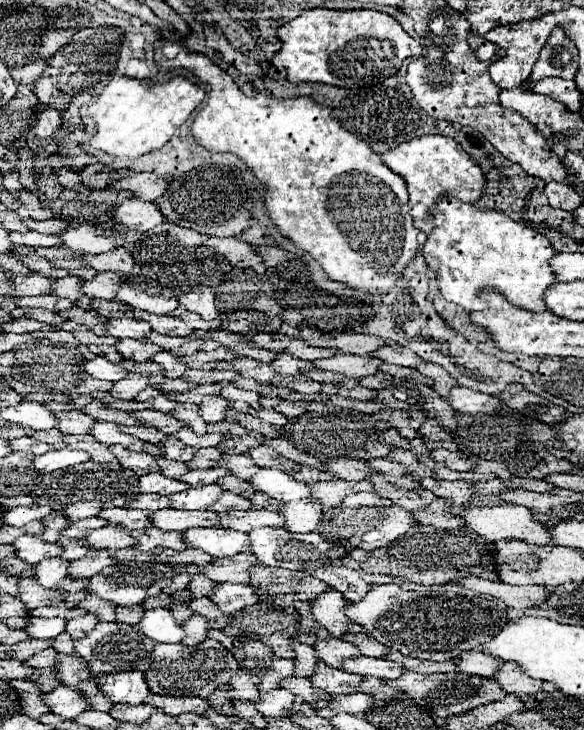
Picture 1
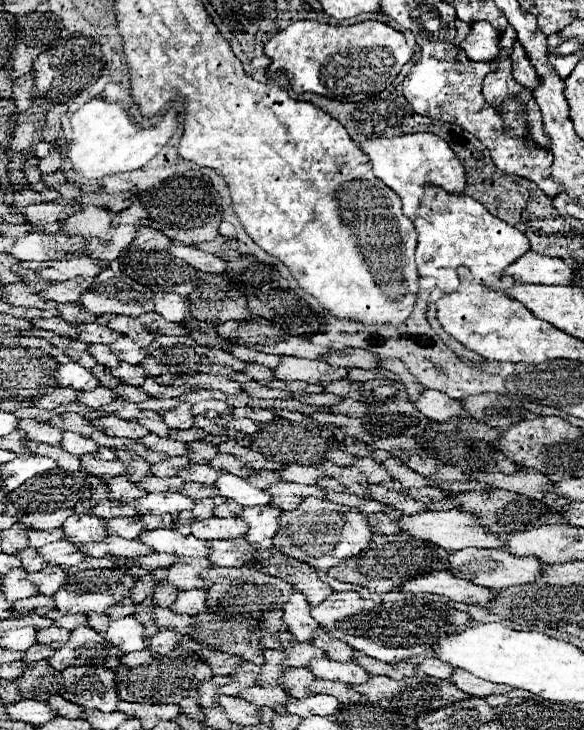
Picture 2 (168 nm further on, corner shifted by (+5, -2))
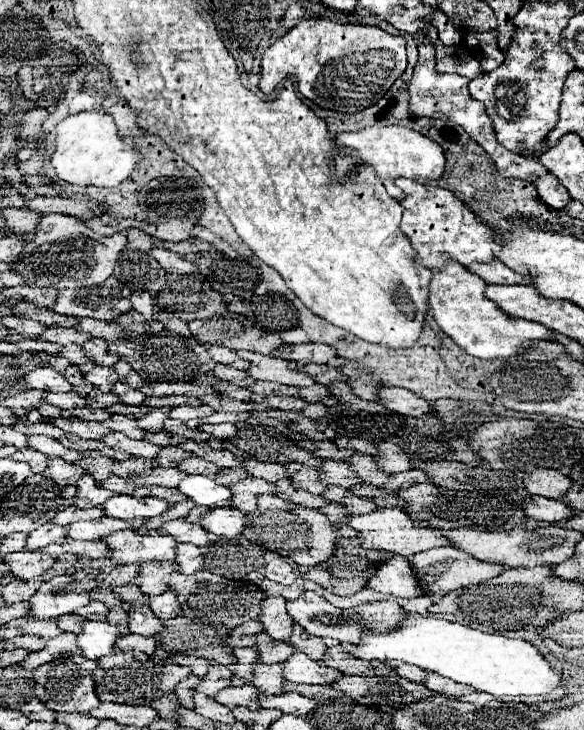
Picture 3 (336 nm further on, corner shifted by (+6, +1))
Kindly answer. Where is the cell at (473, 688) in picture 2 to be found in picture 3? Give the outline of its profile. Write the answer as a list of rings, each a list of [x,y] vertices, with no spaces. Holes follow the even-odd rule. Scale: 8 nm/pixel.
[[[428,673],[426,677],[426,687],[436,691],[436,693],[442,693],[446,697],[462,697],[462,695],[468,695],[468,693],[474,693],[476,689],[470,689],[468,685],[462,685],[462,683],[456,683],[456,681],[450,681],[448,677],[442,677],[438,673]]]

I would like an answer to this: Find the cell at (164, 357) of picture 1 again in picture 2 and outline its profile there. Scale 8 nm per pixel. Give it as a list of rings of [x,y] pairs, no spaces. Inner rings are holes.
[[[121,362],[117,368],[113,368],[111,376],[121,380],[123,384],[131,384],[131,386],[141,386],[143,380],[145,380],[141,366],[131,366],[131,364],[125,364],[125,362]]]

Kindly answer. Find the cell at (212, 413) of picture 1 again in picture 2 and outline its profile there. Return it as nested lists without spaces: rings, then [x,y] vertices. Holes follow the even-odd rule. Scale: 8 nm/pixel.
[[[179,404],[177,408],[169,410],[163,414],[163,422],[167,428],[179,428],[179,430],[187,430],[193,424],[193,416],[191,416],[191,404]]]

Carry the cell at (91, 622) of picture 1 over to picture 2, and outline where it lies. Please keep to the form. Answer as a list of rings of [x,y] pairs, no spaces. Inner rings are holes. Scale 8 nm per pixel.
[[[49,626],[49,628],[37,632],[35,642],[37,642],[37,644],[45,644],[45,646],[57,650],[57,648],[61,648],[61,646],[65,644],[67,636],[71,636],[71,632],[61,630],[61,628],[57,628],[57,626]]]

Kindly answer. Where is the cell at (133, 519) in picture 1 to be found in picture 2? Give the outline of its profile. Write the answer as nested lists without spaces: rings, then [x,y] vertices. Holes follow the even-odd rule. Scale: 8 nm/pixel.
[[[81,514],[81,516],[69,516],[65,522],[63,522],[63,532],[65,532],[65,540],[69,542],[95,542],[95,540],[101,540],[107,532],[105,532],[105,526],[103,526],[105,520],[99,520],[95,516],[87,516],[87,514]]]

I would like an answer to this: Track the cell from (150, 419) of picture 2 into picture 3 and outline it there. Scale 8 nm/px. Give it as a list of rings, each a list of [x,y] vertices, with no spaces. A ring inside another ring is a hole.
[[[112,415],[108,421],[104,421],[104,425],[108,429],[122,431],[122,433],[126,433],[132,439],[144,439],[144,435],[146,435],[144,429],[136,427],[136,419],[134,417],[128,417],[128,415]]]

